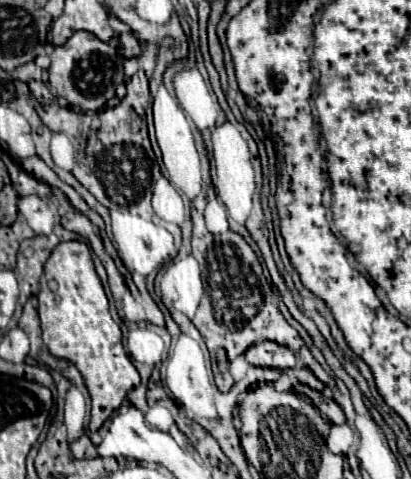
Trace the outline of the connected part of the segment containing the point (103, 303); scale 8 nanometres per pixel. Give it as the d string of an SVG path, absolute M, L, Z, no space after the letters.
M69 240L55 246L45 262L41 292L37 298L43 342L53 356L65 358L81 370L91 394L89 430L97 432L109 414L121 406L125 394L139 384L139 372L123 350L121 328L109 314L109 302L95 272L91 250L85 242Z

